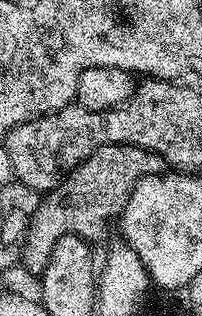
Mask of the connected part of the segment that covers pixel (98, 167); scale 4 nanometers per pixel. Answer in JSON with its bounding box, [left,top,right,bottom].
[20,145,164,275]

